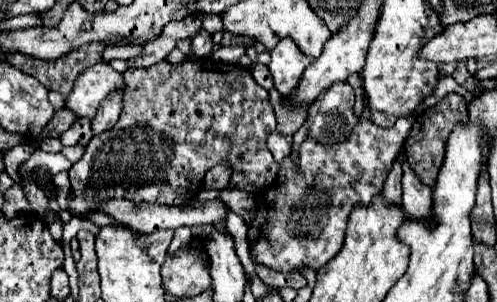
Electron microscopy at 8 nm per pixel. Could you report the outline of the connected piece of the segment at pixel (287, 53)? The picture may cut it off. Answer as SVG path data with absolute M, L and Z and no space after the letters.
M282 39L272 49L272 61L270 61L270 73L274 77L274 87L280 91L280 95L290 95L292 89L298 85L298 79L302 77L304 69L314 59L304 55L292 39Z

